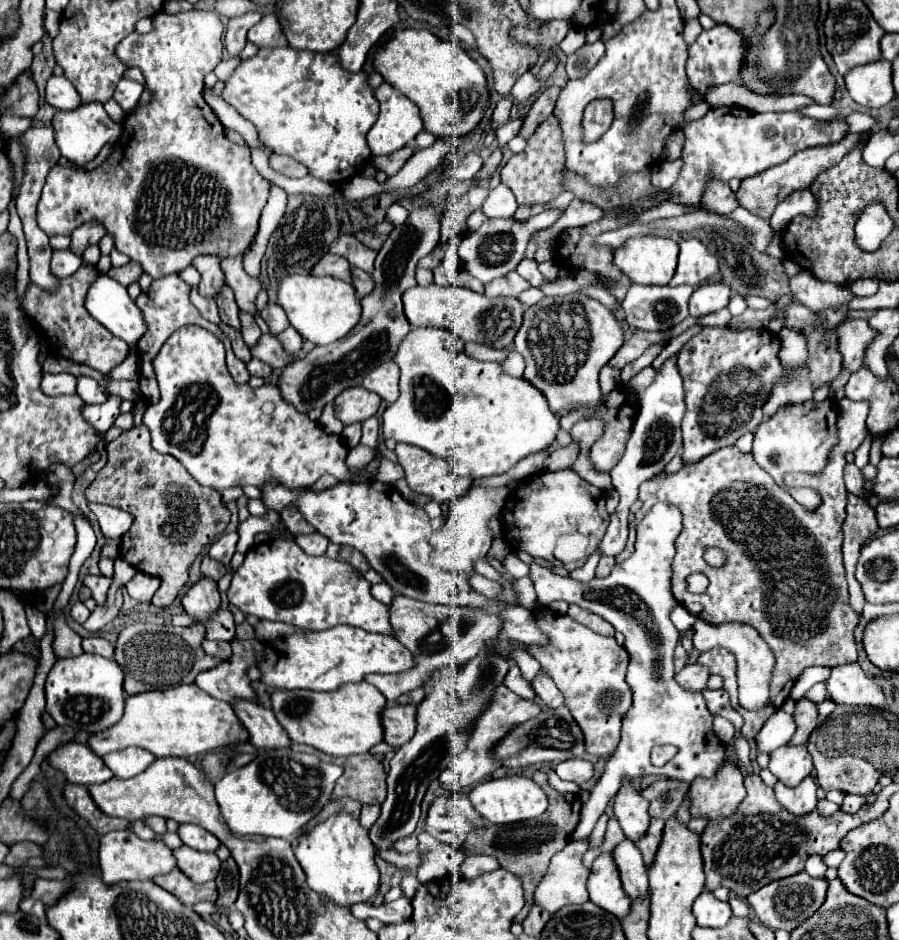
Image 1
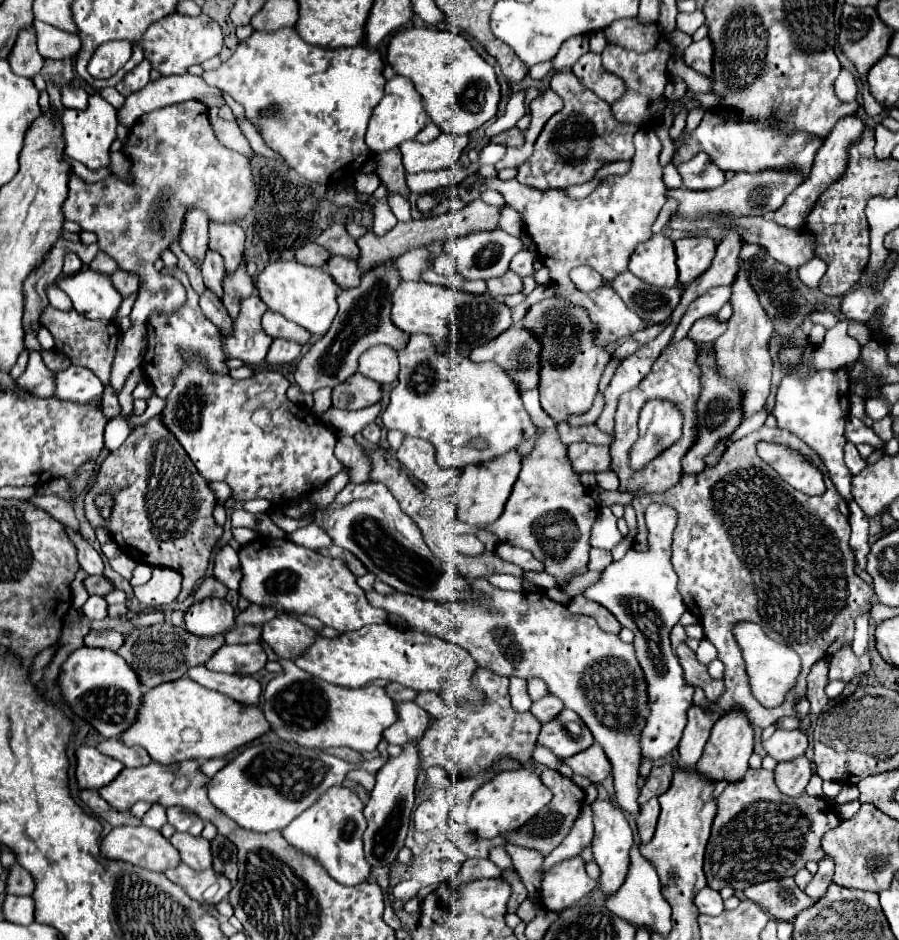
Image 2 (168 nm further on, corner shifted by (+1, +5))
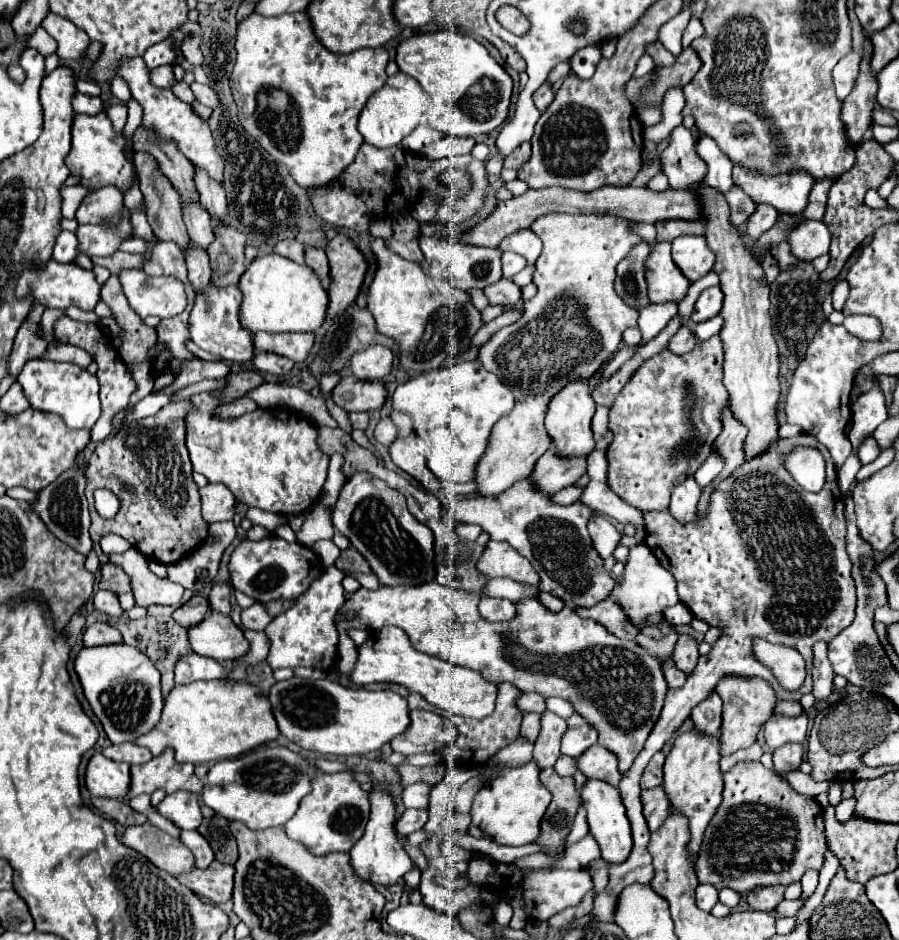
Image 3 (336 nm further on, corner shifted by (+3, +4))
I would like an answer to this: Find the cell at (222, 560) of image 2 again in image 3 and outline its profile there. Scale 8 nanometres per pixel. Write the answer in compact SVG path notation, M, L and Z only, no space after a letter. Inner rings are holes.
M214 584L212 592L208 596L210 612L220 612L220 614L230 614L230 584Z

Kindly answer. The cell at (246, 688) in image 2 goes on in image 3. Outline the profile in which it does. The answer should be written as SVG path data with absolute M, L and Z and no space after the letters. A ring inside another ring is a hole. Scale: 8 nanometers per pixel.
M196 652L180 656L174 666L176 684L190 684L196 680L216 680L216 678L226 678L226 670L222 668L222 664Z

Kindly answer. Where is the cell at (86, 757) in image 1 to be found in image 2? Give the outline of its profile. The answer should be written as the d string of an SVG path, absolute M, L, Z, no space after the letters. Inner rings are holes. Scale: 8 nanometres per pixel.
M80 745L76 749L76 781L80 789L100 789L108 785L124 765L102 755L96 747Z

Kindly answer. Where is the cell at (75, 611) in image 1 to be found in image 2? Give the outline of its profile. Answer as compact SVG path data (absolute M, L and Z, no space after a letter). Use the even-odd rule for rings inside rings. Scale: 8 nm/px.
M90 595L88 601L82 605L80 609L90 621L94 619L104 619L106 617L106 601L102 597L96 597L96 595Z

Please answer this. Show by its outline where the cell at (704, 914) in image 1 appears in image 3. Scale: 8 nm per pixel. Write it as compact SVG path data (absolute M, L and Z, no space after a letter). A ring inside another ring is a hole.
M698 884L696 888L696 906L710 912L718 902L718 890L710 884Z

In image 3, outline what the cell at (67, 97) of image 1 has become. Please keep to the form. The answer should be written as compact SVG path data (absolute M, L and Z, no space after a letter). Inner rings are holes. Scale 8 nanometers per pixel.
M76 94L74 96L74 112L76 114L90 114L90 116L94 116L94 114L100 114L102 110L104 110L104 102L102 102L102 98L100 96L84 96L84 94Z

